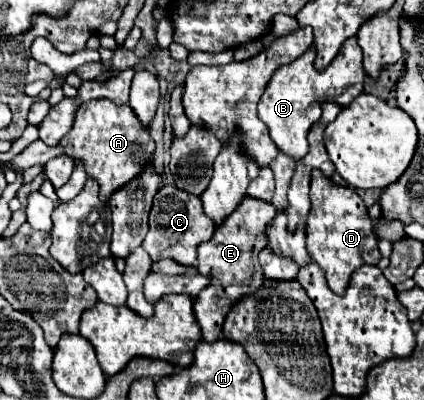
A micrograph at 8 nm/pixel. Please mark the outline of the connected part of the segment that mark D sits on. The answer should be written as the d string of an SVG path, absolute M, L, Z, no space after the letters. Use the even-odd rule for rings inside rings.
M314 169L310 181L310 199L312 209L306 219L306 249L310 249L312 261L324 269L328 287L342 295L348 287L350 275L358 267L366 263L376 265L380 261L378 239L372 233L372 221L366 205L352 187L336 185L320 169Z

